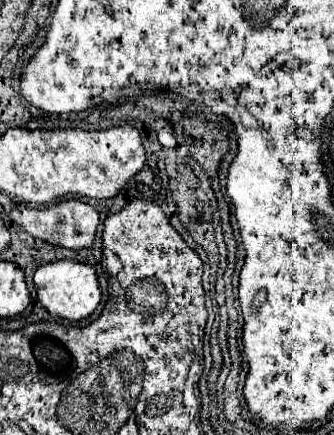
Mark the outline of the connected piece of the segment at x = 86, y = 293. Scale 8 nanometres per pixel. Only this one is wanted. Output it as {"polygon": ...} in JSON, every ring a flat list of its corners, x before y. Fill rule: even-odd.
{"polygon":[[55,260,35,270,33,282,37,288,37,300,49,310,49,314,61,316,71,322,87,318,101,302,101,288,99,288,97,272,89,264,81,264,73,260]]}

